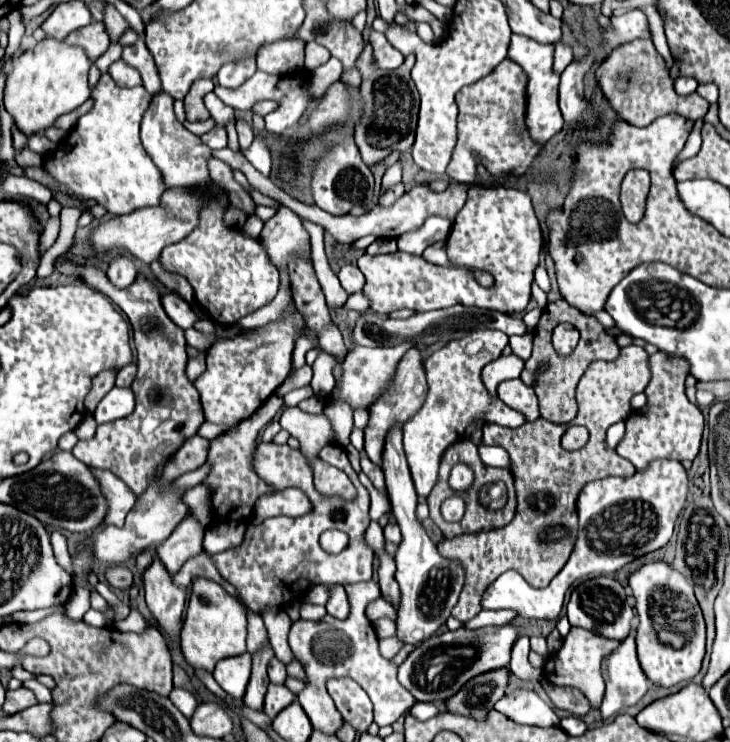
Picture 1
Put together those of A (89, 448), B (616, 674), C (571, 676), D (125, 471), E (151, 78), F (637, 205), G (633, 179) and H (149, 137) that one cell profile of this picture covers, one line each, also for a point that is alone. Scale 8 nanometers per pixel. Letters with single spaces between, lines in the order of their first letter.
A D
B
C
E
F G
H

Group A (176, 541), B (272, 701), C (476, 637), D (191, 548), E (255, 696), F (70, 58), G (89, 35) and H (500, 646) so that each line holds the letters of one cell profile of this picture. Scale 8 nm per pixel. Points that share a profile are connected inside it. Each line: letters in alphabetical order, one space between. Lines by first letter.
A D
B
C H
E
F
G

